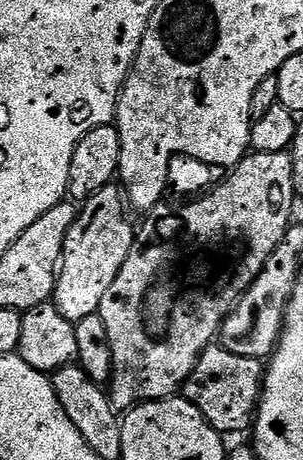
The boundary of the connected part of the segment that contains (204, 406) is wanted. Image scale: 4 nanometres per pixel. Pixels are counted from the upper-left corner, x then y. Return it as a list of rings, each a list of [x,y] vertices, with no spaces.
[[[211,343],[200,355],[192,375],[188,375],[180,393],[188,403],[192,403],[192,407],[196,407],[200,411],[200,415],[204,415],[204,419],[208,419],[208,423],[218,433],[229,435],[229,433],[242,433],[245,429],[247,432],[254,424],[254,418],[258,411],[258,400],[262,398],[263,376],[264,365],[261,360],[245,358],[244,355],[234,355],[222,344]]]

